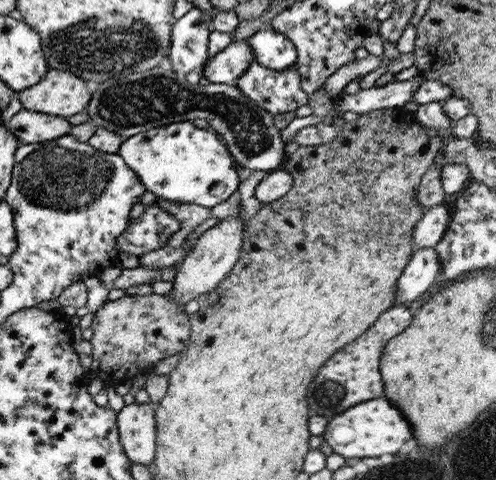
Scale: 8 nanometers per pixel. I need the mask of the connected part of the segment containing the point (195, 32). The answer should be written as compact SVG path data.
M196 6L176 20L168 54L169 67L179 75L200 70L208 56L208 35L211 31L204 22L202 10Z

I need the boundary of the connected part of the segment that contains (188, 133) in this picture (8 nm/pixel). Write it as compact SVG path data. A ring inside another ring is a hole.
M193 121L174 122L140 132L123 142L117 152L138 174L157 200L195 204L213 209L226 202L240 184L240 176L227 145L209 129L197 128Z

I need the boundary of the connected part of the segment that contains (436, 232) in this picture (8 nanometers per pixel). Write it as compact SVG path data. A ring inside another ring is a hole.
M440 204L425 211L412 234L414 250L435 247L442 240L444 232L448 230L452 212L453 210L450 210L446 204Z

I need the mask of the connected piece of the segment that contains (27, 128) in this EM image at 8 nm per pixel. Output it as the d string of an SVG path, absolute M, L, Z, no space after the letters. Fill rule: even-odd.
M24 109L14 114L8 122L8 131L26 144L60 139L69 135L71 128L70 121L64 117Z

